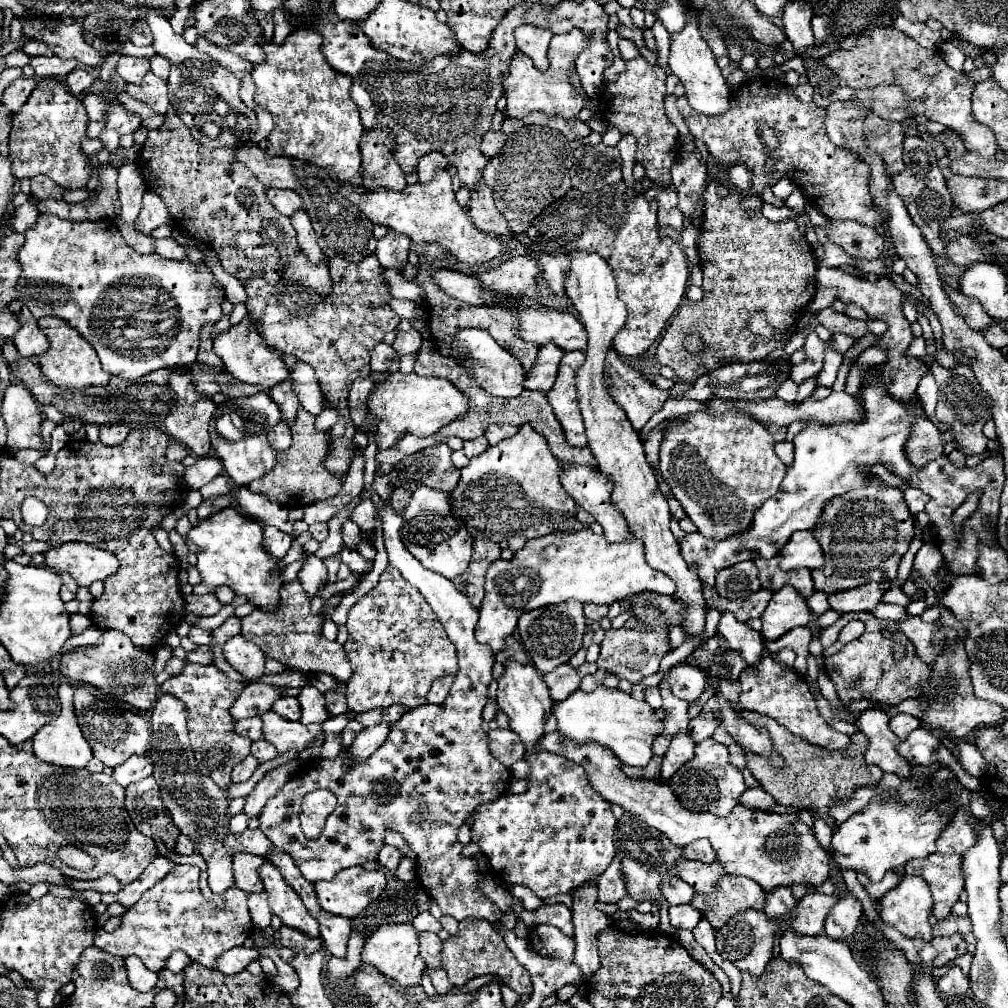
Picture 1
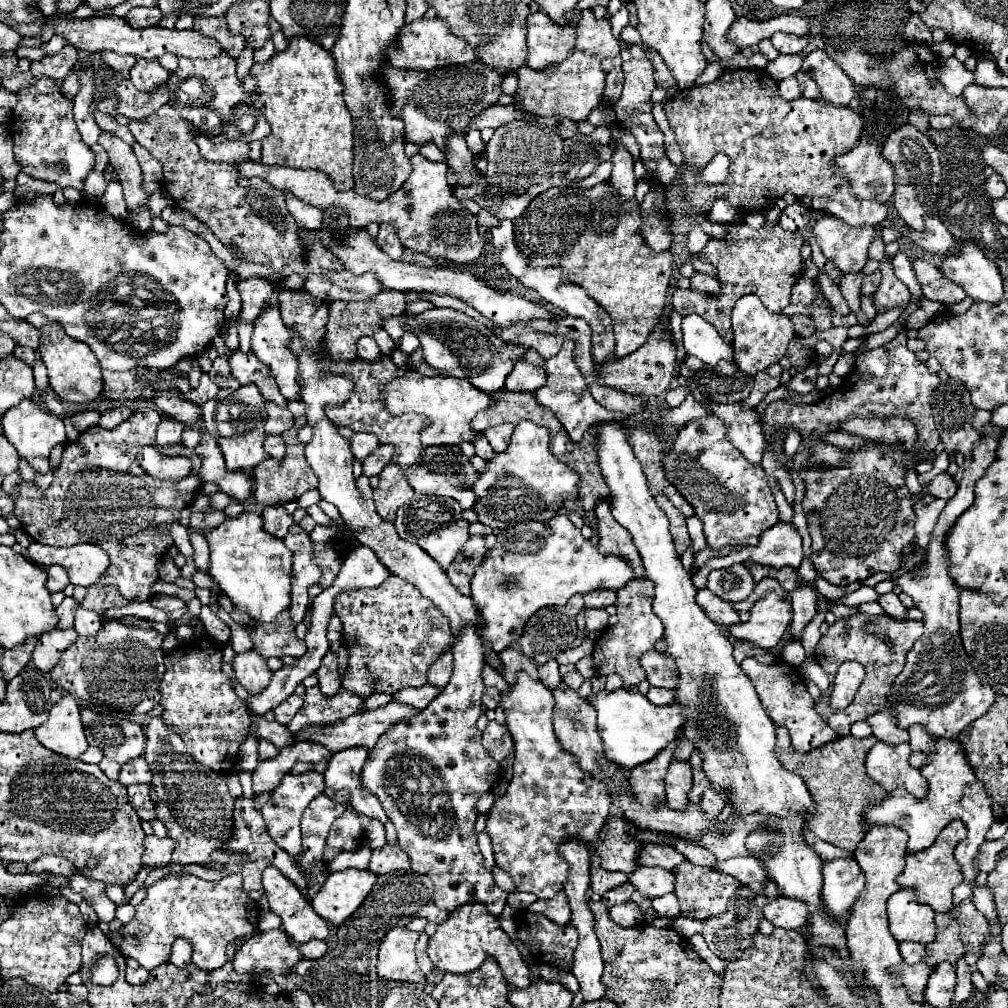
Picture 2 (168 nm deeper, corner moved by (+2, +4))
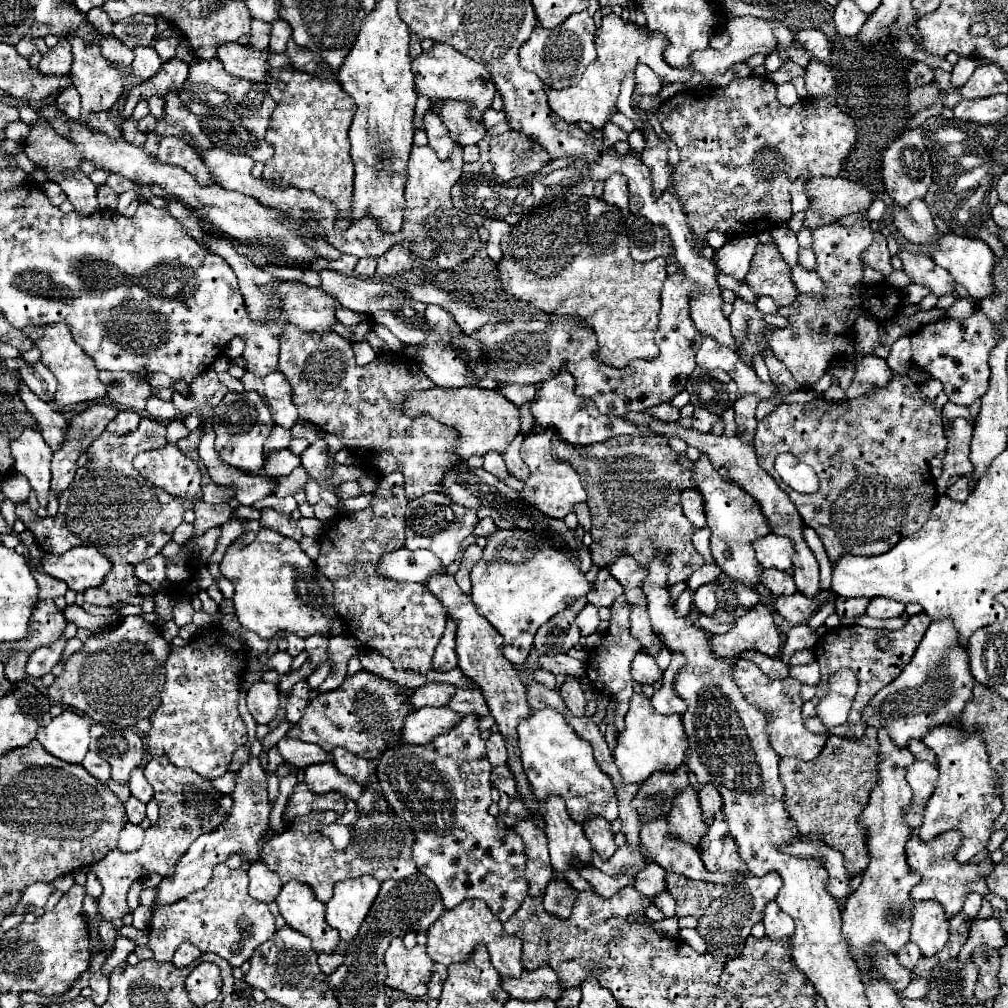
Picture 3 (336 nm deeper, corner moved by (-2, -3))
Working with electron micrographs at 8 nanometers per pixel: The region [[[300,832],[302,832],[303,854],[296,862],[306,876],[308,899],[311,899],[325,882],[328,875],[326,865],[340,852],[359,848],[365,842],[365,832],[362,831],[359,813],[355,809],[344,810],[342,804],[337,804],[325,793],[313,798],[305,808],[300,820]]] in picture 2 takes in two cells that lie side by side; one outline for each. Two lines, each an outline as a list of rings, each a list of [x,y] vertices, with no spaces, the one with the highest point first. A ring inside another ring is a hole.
[[[325,793],[319,794],[313,798],[312,802],[305,808],[300,820],[300,832],[302,832],[303,854],[301,859],[296,859],[297,865],[301,866],[302,873],[306,876],[308,882],[308,899],[313,898],[319,889],[324,884],[328,870],[324,865],[324,847],[325,841],[329,833],[330,825],[338,817],[342,816],[344,807],[342,804],[337,804],[331,798],[328,798]]]
[[[355,809],[343,810],[342,816],[338,817],[330,825],[329,833],[325,841],[324,847],[324,865],[329,864],[335,856],[345,850],[355,850],[365,842],[365,832],[362,831],[359,813]]]

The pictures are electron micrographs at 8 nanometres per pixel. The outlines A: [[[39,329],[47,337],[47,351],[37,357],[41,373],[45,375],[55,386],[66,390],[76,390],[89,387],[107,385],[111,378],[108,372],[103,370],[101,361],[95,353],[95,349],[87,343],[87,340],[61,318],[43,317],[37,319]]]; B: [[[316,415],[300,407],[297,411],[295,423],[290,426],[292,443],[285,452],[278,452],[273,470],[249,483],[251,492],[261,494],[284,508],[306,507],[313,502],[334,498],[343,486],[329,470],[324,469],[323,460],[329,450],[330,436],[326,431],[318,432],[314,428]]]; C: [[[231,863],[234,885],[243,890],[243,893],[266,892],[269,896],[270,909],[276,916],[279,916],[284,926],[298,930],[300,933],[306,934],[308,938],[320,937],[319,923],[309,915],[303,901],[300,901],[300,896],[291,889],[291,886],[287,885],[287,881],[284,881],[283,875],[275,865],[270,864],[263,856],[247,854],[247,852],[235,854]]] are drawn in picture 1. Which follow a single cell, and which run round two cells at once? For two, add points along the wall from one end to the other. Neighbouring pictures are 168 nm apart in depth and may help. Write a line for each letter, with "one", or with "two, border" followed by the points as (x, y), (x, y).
A: one
B: one
C: two, border (266, 861), (257, 870), (264, 891)

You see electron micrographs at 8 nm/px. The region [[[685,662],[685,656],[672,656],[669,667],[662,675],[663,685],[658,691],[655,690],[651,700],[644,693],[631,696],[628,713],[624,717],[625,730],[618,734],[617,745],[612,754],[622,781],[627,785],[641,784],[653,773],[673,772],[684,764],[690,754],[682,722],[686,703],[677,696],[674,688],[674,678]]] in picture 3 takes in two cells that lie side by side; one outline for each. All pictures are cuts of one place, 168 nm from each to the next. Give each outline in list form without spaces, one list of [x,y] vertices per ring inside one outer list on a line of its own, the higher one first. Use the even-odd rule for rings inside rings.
[[[673,655],[669,667],[662,675],[662,687],[651,698],[654,709],[661,714],[684,715],[686,703],[677,696],[674,688],[674,678],[678,675],[678,670],[685,665],[685,656]]]
[[[644,693],[631,696],[624,723],[625,730],[618,734],[612,756],[619,768],[623,783],[627,785],[641,784],[653,773],[673,772],[684,764],[690,754],[682,716],[657,712]]]

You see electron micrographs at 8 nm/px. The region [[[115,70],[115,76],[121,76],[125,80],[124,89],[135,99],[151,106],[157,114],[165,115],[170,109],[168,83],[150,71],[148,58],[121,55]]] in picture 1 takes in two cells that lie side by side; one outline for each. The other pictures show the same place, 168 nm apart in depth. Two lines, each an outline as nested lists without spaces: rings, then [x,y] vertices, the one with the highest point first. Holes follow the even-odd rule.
[[[121,55],[116,62],[115,76],[121,76],[123,84],[139,84],[143,81],[145,74],[150,71],[150,60],[148,58],[135,58],[132,56]]]
[[[149,71],[139,84],[125,85],[124,89],[135,99],[151,106],[157,114],[164,114],[170,109],[170,97],[166,79],[155,76]]]

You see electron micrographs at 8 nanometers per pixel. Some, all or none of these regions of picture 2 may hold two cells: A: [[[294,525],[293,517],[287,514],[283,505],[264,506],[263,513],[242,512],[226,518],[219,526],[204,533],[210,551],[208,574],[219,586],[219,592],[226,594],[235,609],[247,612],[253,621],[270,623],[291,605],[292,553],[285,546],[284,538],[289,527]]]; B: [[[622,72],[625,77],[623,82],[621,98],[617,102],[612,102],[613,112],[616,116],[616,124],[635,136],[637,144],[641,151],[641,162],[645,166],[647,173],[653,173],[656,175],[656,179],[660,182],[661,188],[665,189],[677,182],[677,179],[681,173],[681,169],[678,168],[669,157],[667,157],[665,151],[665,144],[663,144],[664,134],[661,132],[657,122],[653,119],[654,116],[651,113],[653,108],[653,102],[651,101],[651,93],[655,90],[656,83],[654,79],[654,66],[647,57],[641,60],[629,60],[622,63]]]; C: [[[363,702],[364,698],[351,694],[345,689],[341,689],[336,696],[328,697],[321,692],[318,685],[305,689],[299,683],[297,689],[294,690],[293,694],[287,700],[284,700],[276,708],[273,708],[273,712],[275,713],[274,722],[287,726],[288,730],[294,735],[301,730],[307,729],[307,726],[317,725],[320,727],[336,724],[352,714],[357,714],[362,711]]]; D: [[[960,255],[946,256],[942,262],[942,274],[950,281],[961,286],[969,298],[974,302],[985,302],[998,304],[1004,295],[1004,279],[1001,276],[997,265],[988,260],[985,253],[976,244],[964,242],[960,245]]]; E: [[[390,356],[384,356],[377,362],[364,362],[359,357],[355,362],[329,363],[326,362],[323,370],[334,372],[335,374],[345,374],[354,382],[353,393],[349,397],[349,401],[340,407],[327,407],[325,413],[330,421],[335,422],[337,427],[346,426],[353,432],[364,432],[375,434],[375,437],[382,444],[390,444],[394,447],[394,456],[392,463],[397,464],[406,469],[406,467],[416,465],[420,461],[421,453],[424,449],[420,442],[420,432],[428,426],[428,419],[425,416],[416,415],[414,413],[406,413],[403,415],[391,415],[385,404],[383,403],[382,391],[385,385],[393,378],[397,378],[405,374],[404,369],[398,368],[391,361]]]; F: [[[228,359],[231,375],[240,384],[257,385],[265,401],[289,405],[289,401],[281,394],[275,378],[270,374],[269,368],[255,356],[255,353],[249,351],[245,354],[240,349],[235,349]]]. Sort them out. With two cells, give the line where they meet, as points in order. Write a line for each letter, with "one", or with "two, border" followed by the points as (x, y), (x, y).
A: two, border (260, 514), (262, 527), (267, 532), (283, 539)
B: one
C: two, border (306, 689), (302, 705), (287, 725)
D: one
E: one
F: one

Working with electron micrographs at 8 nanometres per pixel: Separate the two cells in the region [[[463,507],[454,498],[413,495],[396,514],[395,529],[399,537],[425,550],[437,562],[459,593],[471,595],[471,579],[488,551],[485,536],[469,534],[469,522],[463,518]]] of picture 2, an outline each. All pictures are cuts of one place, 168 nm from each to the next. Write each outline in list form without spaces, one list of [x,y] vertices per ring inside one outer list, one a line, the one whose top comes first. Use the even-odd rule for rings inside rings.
[[[413,495],[396,514],[395,529],[399,537],[425,550],[443,570],[451,566],[453,559],[469,540],[469,522],[463,518],[463,507],[454,498],[434,495]]]
[[[471,535],[453,559],[451,566],[447,568],[446,574],[451,584],[464,596],[471,595],[471,579],[487,551],[485,536]]]

